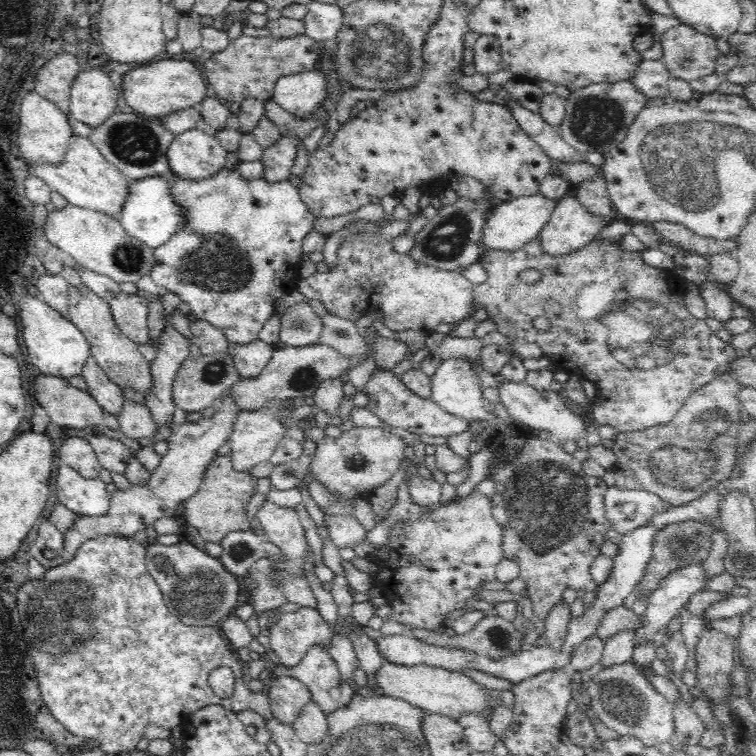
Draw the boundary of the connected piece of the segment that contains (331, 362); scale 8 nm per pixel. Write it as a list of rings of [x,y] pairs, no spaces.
[[[314,344],[304,347],[288,346],[276,349],[270,363],[262,370],[258,378],[239,379],[226,395],[232,395],[241,411],[255,411],[268,400],[282,400],[285,404],[292,398],[313,397],[316,388],[330,378],[342,378],[357,366],[351,358],[336,352],[332,346]]]

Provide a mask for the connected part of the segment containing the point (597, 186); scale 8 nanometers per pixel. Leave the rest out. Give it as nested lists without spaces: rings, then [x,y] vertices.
[[[602,173],[594,180],[586,180],[578,185],[576,197],[588,212],[596,216],[610,216],[613,204]]]

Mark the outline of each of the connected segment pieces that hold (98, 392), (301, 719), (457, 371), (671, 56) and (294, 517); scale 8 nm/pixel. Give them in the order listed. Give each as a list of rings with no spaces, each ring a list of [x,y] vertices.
[[[92,354],[86,360],[81,375],[84,376],[88,386],[87,392],[90,393],[90,396],[96,399],[103,410],[117,417],[122,412],[122,406],[125,402],[122,389],[106,376]]]
[[[310,700],[292,727],[300,740],[308,744],[318,743],[329,729],[327,714]]]
[[[443,357],[443,361],[438,366],[434,376],[431,377],[431,399],[444,411],[469,422],[472,422],[472,420],[490,420],[490,422],[496,422],[499,428],[507,427],[511,420],[503,423],[494,413],[490,413],[483,408],[482,391],[479,372],[477,372],[475,364],[469,362],[466,358],[447,359]]]
[[[680,24],[663,33],[660,44],[663,48],[662,61],[668,67],[671,77],[690,83],[715,73],[719,52],[714,37]]]
[[[264,498],[258,508],[257,518],[265,530],[264,538],[275,544],[285,556],[285,559],[272,562],[269,578],[280,588],[282,588],[282,575],[278,573],[280,570],[306,579],[305,565],[309,546],[304,537],[306,530],[302,526],[298,512],[294,508],[276,506]]]

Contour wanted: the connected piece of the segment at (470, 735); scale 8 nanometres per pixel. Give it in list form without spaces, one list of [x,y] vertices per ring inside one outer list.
[[[462,714],[458,718],[460,726],[464,728],[466,738],[472,750],[476,752],[492,752],[494,744],[500,740],[490,728],[490,721],[485,714]]]

